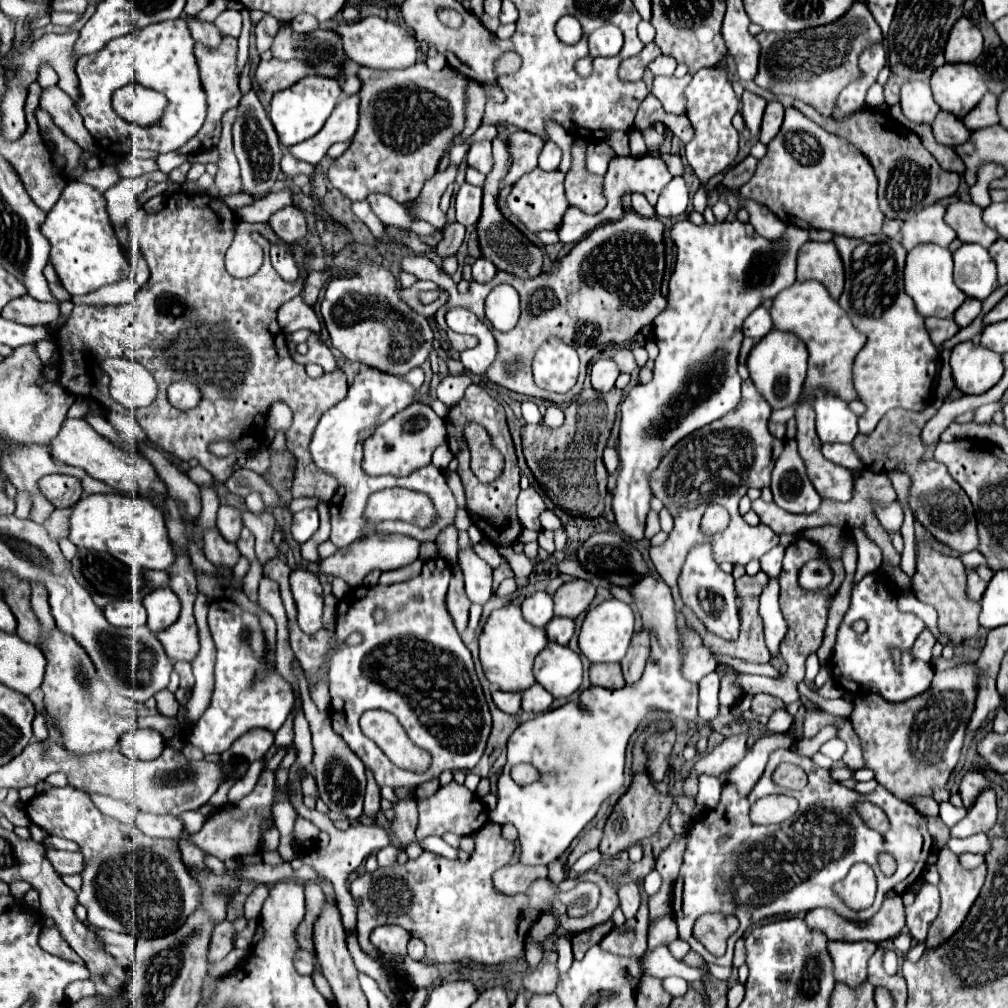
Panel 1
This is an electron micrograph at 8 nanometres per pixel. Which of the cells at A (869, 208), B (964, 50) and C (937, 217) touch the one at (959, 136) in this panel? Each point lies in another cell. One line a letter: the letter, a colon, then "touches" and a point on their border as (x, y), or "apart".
A: apart
B: apart
C: apart

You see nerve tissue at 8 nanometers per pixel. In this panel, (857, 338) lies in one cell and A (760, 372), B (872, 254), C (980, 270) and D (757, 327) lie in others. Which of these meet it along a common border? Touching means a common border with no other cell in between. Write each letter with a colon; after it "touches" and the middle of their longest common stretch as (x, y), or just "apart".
A: touches (806, 350)
B: touches (858, 351)
C: apart
D: touches (771, 317)

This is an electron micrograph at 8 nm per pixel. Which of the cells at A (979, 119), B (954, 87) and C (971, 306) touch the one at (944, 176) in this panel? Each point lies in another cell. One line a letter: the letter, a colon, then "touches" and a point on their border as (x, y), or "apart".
A: apart
B: apart
C: apart

